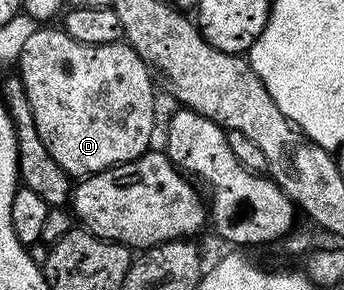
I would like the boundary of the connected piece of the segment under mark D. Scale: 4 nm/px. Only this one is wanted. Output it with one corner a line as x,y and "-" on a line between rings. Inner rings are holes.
40,26
34,34
30,34
30,38
26,42
26,46
22,46
22,54
18,61
18,75
26,90
26,98
30,102
30,110
34,114
34,122
38,126
38,134
42,138
42,142
46,142
46,150
50,150
50,154
54,158
57,166
68,173
72,178
83,178
98,174
110,167
116,167
119,164
128,163
131,160
139,158
144,152
149,151
153,147
152,131
156,128
156,116
152,112
128,112
128,100
140,104
144,100
144,96
148,100
152,100
156,96
156,88
152,84
148,84
144,88
144,83
151,76
154,76
153,69
138,55
132,48
131,44
121,42
119,44
103,44
102,46
90,46
78,42
74,38
70,38
56,26

